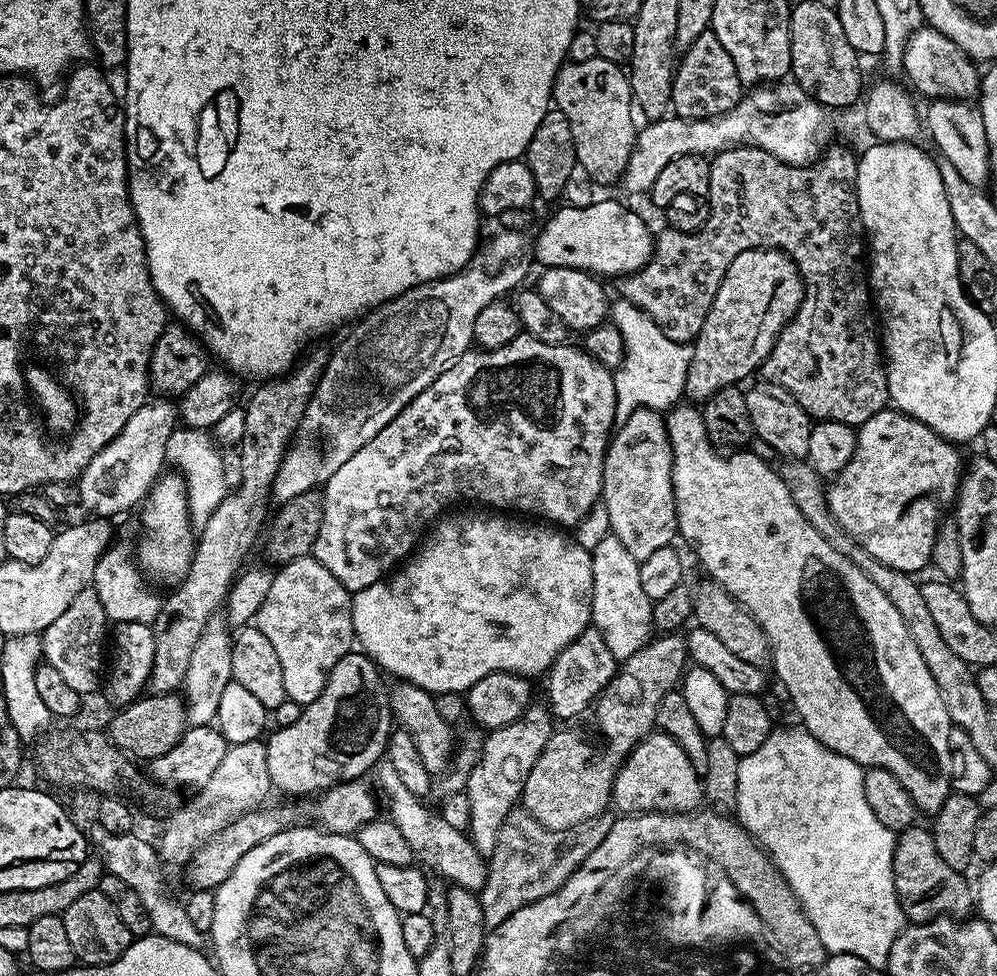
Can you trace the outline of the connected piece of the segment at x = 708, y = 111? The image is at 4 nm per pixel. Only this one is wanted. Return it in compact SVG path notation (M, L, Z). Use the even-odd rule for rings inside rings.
M712 31L698 34L688 48L683 49L672 78L672 107L671 111L681 120L709 120L729 112L738 103L742 95L742 85L738 78L738 70L734 70L734 62L730 54L726 54L726 46L718 42Z

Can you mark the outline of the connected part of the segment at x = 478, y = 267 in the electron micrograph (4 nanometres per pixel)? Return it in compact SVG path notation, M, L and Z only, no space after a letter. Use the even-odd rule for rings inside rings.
M496 230L496 233L485 244L483 241L477 247L473 253L472 261L461 272L456 272L453 276L444 276L440 280L431 280L425 284L420 284L416 288L406 290L401 296L395 296L393 300L387 300L385 304L380 304L372 309L372 311L365 312L363 316L359 317L347 329L347 332L349 331L348 337L333 350L332 357L326 360L322 371L319 373L316 388L312 392L312 397L308 400L304 416L300 419L300 426L296 429L296 434L293 436L292 442L284 454L284 460L280 463L280 469L272 483L273 497L277 501L283 502L294 498L294 494L310 492L327 484L328 480L334 474L334 470L338 470L338 466L342 466L342 462L346 462L346 458L354 458L354 454L358 450L362 450L362 446L366 446L370 442L370 438L377 436L386 425L394 422L394 418L398 418L398 414L402 414L402 410L406 410L406 406L410 402L414 402L414 398L418 398L418 394L422 394L422 390L426 390L426 386L430 386L434 382L434 378L441 376L451 364L458 362L458 358L462 358L464 352L469 351L473 347L474 341L472 335L474 334L474 321L477 320L480 311L486 306L490 306L490 302L515 293L527 281L524 279L527 278L528 271L531 268L534 268L533 237L528 232L519 232L518 230Z

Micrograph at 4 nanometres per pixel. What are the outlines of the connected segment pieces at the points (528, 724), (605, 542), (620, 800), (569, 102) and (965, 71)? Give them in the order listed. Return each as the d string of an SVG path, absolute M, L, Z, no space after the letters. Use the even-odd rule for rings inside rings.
M533 703L517 720L501 728L493 728L485 735L481 757L470 770L466 785L470 802L467 835L477 846L495 845L505 818L513 811L515 804L512 803L523 797L526 778L530 778L530 770L534 770L534 762L538 762L538 754L542 754L546 742L552 737L554 717L543 703L540 704Z
M608 533L592 553L594 570L594 590L592 591L592 624L606 638L610 654L618 662L626 662L638 650L642 650L653 639L652 626L653 600L642 590L640 561L618 542L616 535Z
M654 730L644 740L636 743L631 754L624 759L621 768L616 769L612 783L612 804L621 813L643 812L693 813L704 800L702 778L690 766L690 758L682 746L664 732Z
M600 57L578 63L567 61L555 76L552 97L557 111L570 121L577 165L600 184L619 181L638 131L627 71Z
M921 26L912 33L904 47L904 59L902 69L908 75L907 83L917 93L928 96L929 101L934 100L962 100L967 101L975 97L980 91L981 73L976 73L977 65L971 56L964 51L946 34L927 26Z

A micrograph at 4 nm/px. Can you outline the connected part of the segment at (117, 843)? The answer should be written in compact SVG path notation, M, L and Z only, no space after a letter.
M103 831L96 832L96 842L94 844L100 847L98 852L99 859L104 861L104 867L107 875L122 878L122 882L126 882L126 886L130 886L130 890L134 890L134 894L138 894L138 898L142 898L142 906L146 906L146 914L150 914L150 922L152 923L152 932L157 936L165 936L174 942L182 942L182 946L190 946L191 948L203 949L206 944L205 933L200 932L192 924L189 916L186 915L183 903L168 893L168 888L164 885L164 880L160 877L161 865L158 863L158 852L155 847L152 848L143 840L142 837L136 836L135 831L124 834L110 834Z

